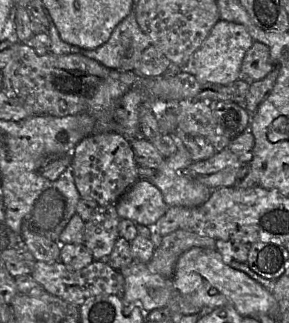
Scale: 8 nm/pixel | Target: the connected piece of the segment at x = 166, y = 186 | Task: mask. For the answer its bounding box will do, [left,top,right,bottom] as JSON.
[148,144,212,208]

